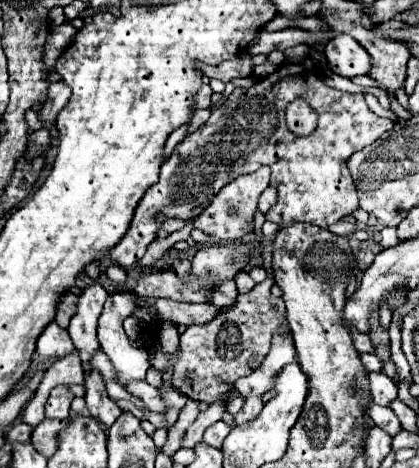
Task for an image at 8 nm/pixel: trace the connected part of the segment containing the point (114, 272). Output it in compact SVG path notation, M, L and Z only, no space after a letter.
M112 264L112 266L108 266L108 270L106 270L106 276L112 280L112 282L116 282L118 286L122 286L122 288L126 288L126 270L122 270L122 266L116 266L116 264Z

